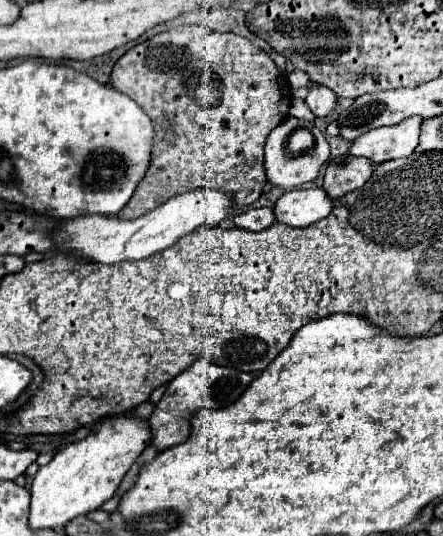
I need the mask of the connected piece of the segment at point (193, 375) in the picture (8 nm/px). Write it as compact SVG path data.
M195 360L187 370L183 370L179 376L175 376L169 382L167 392L157 402L149 418L149 426L153 432L153 440L151 440L153 446L159 452L163 452L171 446L183 444L189 438L189 418L193 412L203 410L203 408L225 408L233 404L247 390L251 380L253 380L253 374L249 372L241 372L241 370L227 368L227 366L217 366L207 360Z

